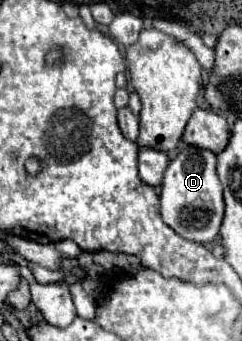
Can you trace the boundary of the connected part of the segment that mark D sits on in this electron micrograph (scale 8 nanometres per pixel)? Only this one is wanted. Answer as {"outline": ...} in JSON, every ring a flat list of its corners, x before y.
{"outline":[[199,147,181,149,165,169,161,183,161,217,181,237,195,243,213,243,223,221,223,187,215,173,215,153]]}

